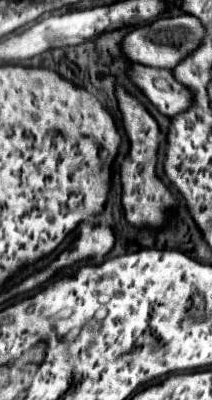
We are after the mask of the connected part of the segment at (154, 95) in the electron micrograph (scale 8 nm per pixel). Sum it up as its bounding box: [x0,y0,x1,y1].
[129,63,193,117]

